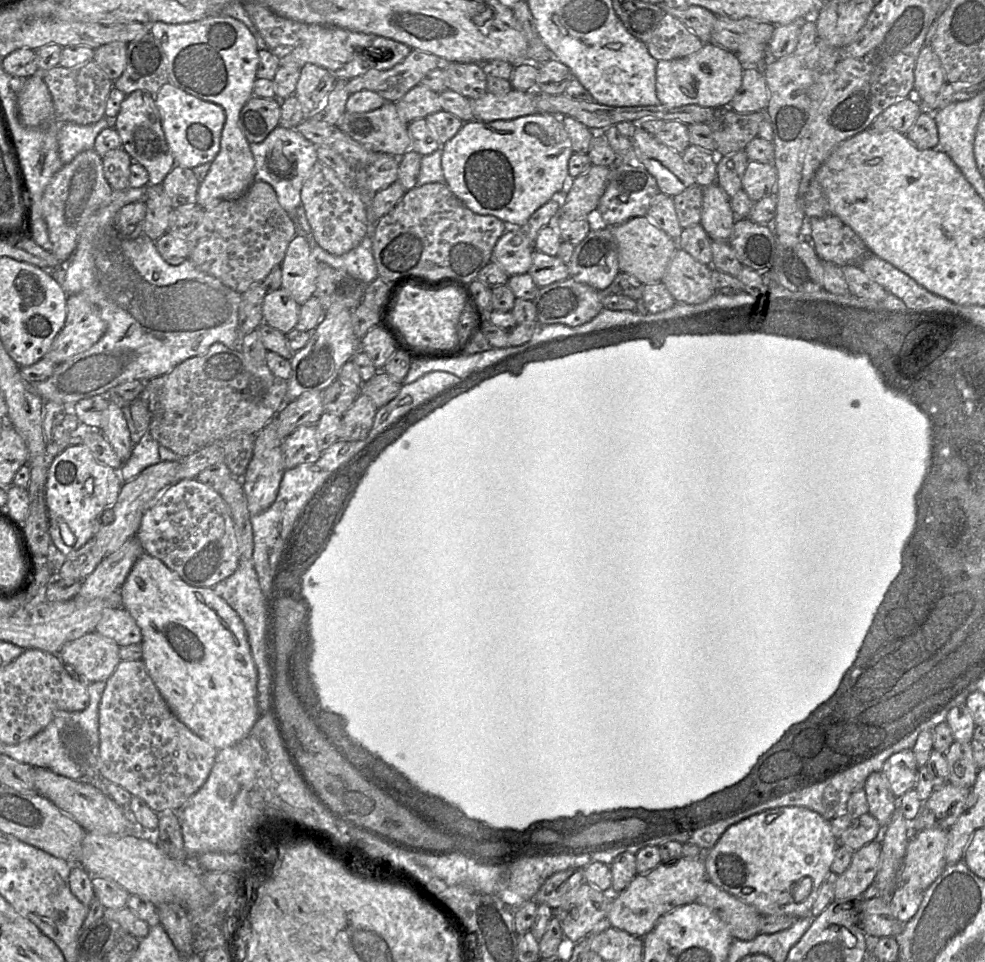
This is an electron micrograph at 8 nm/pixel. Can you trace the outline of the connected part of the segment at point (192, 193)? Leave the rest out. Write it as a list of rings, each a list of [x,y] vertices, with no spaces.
[[[175,165],[161,184],[173,209],[196,204],[200,182],[192,169]]]

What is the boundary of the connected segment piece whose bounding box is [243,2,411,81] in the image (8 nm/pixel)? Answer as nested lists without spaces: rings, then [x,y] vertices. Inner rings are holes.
[[[245,2],[243,7],[263,38],[267,50],[277,57],[280,66],[302,68],[306,64],[315,64],[330,71],[337,79],[348,81],[370,70],[388,70],[411,52],[409,46],[393,39],[332,26],[298,22],[279,16],[255,2]]]

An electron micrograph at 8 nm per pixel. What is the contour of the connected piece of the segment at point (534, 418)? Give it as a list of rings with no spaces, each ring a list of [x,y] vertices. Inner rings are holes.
[[[751,333],[751,334],[740,334],[740,335],[722,335],[722,334],[715,334],[715,335],[708,335],[708,336],[669,336],[669,337],[667,337],[667,338],[666,338],[666,340],[665,340],[665,343],[664,343],[664,344],[663,344],[663,346],[662,346],[662,347],[661,347],[661,348],[659,348],[659,349],[653,349],[653,348],[652,348],[652,347],[651,347],[651,345],[650,345],[650,344],[649,344],[649,342],[648,342],[648,341],[647,341],[647,340],[633,340],[633,341],[628,341],[628,342],[623,342],[623,343],[620,343],[620,344],[618,344],[618,345],[615,345],[615,346],[609,346],[609,347],[605,347],[605,348],[598,348],[598,349],[594,349],[594,350],[590,350],[590,351],[586,351],[586,352],[581,352],[581,353],[577,353],[577,354],[572,354],[572,355],[569,355],[569,356],[566,356],[566,357],[563,357],[563,358],[559,358],[559,359],[555,359],[555,360],[549,360],[549,361],[544,361],[544,362],[533,362],[533,363],[530,363],[530,364],[528,364],[528,365],[527,365],[527,366],[526,366],[526,367],[525,367],[525,369],[524,369],[524,371],[523,371],[523,373],[522,373],[522,375],[521,375],[521,376],[519,376],[519,377],[514,377],[514,376],[512,376],[512,375],[510,375],[510,374],[508,374],[508,373],[504,373],[504,374],[501,374],[501,375],[499,375],[499,376],[497,376],[497,377],[495,377],[495,378],[493,378],[493,379],[491,379],[491,380],[488,380],[488,381],[486,381],[486,382],[484,382],[484,383],[482,383],[482,384],[481,384],[481,385],[479,385],[479,386],[478,386],[478,387],[476,387],[476,388],[474,388],[474,389],[473,389],[473,390],[471,390],[471,391],[469,391],[469,392],[468,392],[468,393],[466,393],[466,394],[463,394],[463,395],[461,395],[461,396],[459,396],[459,397],[457,397],[457,398],[455,398],[455,399],[453,399],[453,400],[452,400],[452,401],[450,401],[450,402],[449,402],[449,403],[448,403],[448,404],[447,404],[447,405],[445,405],[445,406],[444,406],[444,407],[442,407],[442,408],[440,408],[440,409],[438,409],[438,410],[437,410],[437,411],[435,411],[435,412],[434,412],[434,413],[432,413],[432,414],[431,414],[431,415],[430,415],[430,416],[428,416],[428,417],[427,417],[427,418],[426,418],[426,419],[424,419],[424,420],[423,420],[423,421],[421,421],[421,422],[419,422],[419,423],[418,423],[418,424],[416,424],[416,425],[414,425],[414,426],[413,426],[413,427],[411,427],[411,428],[410,428],[410,429],[409,429],[409,430],[408,430],[408,431],[407,431],[407,432],[406,432],[406,433],[405,433],[405,434],[404,434],[404,435],[403,435],[403,437],[402,437],[402,438],[401,438],[401,439],[400,439],[400,440],[398,440],[398,441],[397,441],[397,442],[396,442],[396,443],[395,443],[395,444],[393,444],[393,445],[391,445],[391,446],[390,446],[390,447],[389,447],[389,448],[387,448],[387,449],[386,449],[386,450],[385,450],[385,451],[384,451],[384,452],[383,452],[383,454],[382,454],[382,455],[381,455],[381,456],[380,456],[380,457],[379,457],[379,458],[378,458],[378,459],[377,459],[377,461],[376,461],[376,462],[375,462],[375,463],[374,463],[374,464],[373,464],[373,465],[372,465],[372,466],[371,466],[371,467],[370,467],[370,468],[369,468],[369,470],[368,470],[368,472],[367,472],[367,474],[366,474],[366,476],[365,476],[365,477],[364,477],[364,479],[363,479],[363,480],[362,480],[362,482],[361,482],[361,484],[360,484],[360,485],[359,485],[359,487],[358,487],[358,489],[357,489],[357,491],[356,491],[356,493],[355,493],[355,495],[354,495],[354,497],[353,497],[353,499],[352,499],[352,500],[351,500],[351,502],[350,502],[350,504],[349,504],[349,506],[348,506],[348,508],[347,508],[347,510],[346,510],[346,512],[345,512],[345,514],[344,514],[344,516],[343,516],[343,518],[342,518],[342,520],[341,520],[341,522],[340,522],[340,523],[339,523],[339,525],[338,525],[338,526],[337,526],[337,528],[336,528],[336,532],[335,532],[335,534],[334,534],[334,536],[333,536],[333,537],[332,537],[332,539],[331,539],[331,540],[330,540],[330,542],[329,542],[329,544],[328,544],[328,546],[327,546],[327,548],[326,548],[326,550],[325,550],[325,551],[324,551],[324,553],[323,553],[323,554],[322,554],[322,555],[321,555],[321,557],[320,557],[320,558],[319,558],[319,559],[318,559],[318,560],[317,560],[317,561],[316,561],[316,562],[315,562],[315,564],[314,564],[314,565],[313,565],[313,566],[312,566],[312,567],[311,567],[311,568],[310,568],[310,569],[309,569],[309,571],[308,571],[308,572],[307,572],[307,573],[306,573],[306,575],[305,575],[305,576],[304,576],[304,579],[303,579],[303,593],[304,593],[304,595],[305,595],[305,597],[306,597],[306,599],[307,599],[307,601],[308,601],[308,603],[309,603],[309,607],[310,607],[310,614],[311,614],[311,619],[310,619],[310,626],[311,626],[311,639],[312,639],[312,655],[311,655],[311,659],[310,659],[310,664],[309,664],[309,670],[310,670],[310,673],[311,673],[311,676],[312,676],[312,680],[313,680],[313,682],[314,682],[314,685],[315,685],[315,688],[316,688],[316,691],[317,691],[317,694],[318,694],[318,697],[319,697],[319,700],[320,700],[320,704],[321,704],[321,705],[322,705],[322,707],[323,707],[323,708],[324,708],[324,709],[325,709],[325,710],[327,710],[327,711],[331,711],[331,712],[334,712],[334,713],[336,713],[336,714],[338,714],[338,715],[340,715],[340,716],[341,716],[341,717],[343,717],[343,719],[344,719],[344,720],[345,720],[345,728],[346,728],[346,731],[347,731],[347,733],[348,733],[348,735],[349,735],[349,736],[350,736],[350,737],[351,737],[351,738],[353,738],[353,739],[354,739],[354,740],[356,740],[356,741],[358,741],[358,742],[359,742],[359,743],[361,743],[361,744],[363,744],[363,745],[364,745],[364,746],[365,746],[365,747],[366,747],[366,748],[368,748],[368,749],[369,749],[369,750],[370,750],[370,751],[372,751],[372,752],[373,752],[373,753],[376,753],[376,754],[377,754],[377,755],[379,755],[379,756],[380,756],[380,757],[382,757],[382,758],[383,758],[383,759],[384,759],[384,760],[385,760],[385,761],[387,761],[387,762],[389,762],[389,763],[390,763],[390,764],[392,764],[392,765],[393,765],[393,766],[395,766],[395,767],[396,767],[396,768],[397,768],[397,769],[398,769],[398,770],[400,770],[400,771],[401,771],[401,772],[403,772],[403,773],[404,773],[404,774],[405,774],[405,775],[406,775],[406,776],[407,776],[407,777],[409,777],[409,778],[410,778],[410,779],[411,779],[411,780],[412,780],[412,781],[413,781],[413,782],[414,782],[414,783],[415,783],[415,784],[416,784],[416,785],[417,785],[417,786],[418,786],[418,787],[420,787],[420,788],[421,788],[421,789],[423,789],[423,790],[425,790],[425,791],[428,791],[428,792],[430,792],[430,793],[432,793],[432,794],[435,794],[435,795],[438,795],[438,796],[440,796],[440,797],[442,797],[442,798],[444,798],[444,799],[446,799],[446,800],[448,800],[448,801],[449,801],[449,802],[451,802],[451,803],[453,803],[453,804],[455,804],[455,805],[457,805],[457,806],[458,806],[458,807],[459,807],[459,808],[460,808],[460,809],[461,809],[461,810],[462,810],[462,811],[463,811],[463,812],[464,812],[464,813],[465,813],[465,814],[466,814],[466,815],[467,815],[467,816],[469,816],[469,817],[471,817],[471,818],[474,818],[474,819],[477,819],[477,820],[481,820],[481,821],[484,821],[484,822],[486,822],[486,823],[488,823],[488,824],[490,824],[490,825],[491,825],[491,826],[493,826],[493,827],[496,827],[496,828],[512,828],[512,829],[517,829],[517,830],[522,830],[522,829],[525,829],[525,828],[527,828],[527,827],[528,827],[528,826],[529,826],[529,825],[530,825],[530,824],[531,824],[531,823],[533,823],[533,822],[534,822],[534,821],[536,821],[536,820],[540,820],[540,819],[554,819],[554,818],[557,818],[557,817],[561,817],[561,816],[573,816],[573,815],[575,815],[575,814],[576,814],[576,813],[578,813],[578,812],[582,812],[582,813],[585,813],[585,814],[590,814],[590,813],[592,813],[592,812],[596,812],[596,811],[604,811],[604,810],[612,810],[612,809],[614,809],[614,808],[620,808],[620,807],[628,807],[628,808],[632,808],[632,807],[643,807],[643,808],[648,808],[648,809],[663,809],[663,808],[671,808],[671,807],[677,807],[677,806],[683,806],[683,805],[685,805],[685,804],[687,804],[687,803],[690,803],[690,802],[692,802],[692,801],[696,801],[696,800],[699,800],[699,799],[702,799],[702,798],[704,798],[704,797],[706,797],[706,796],[707,796],[707,795],[709,795],[709,794],[711,794],[711,793],[712,793],[712,792],[715,792],[715,791],[717,791],[717,790],[719,790],[719,789],[722,789],[722,788],[724,788],[724,787],[726,787],[726,786],[728,786],[728,785],[731,785],[731,784],[733,784],[733,783],[735,783],[735,782],[736,782],[736,781],[738,781],[738,780],[739,780],[739,779],[741,779],[741,778],[743,778],[743,777],[744,777],[744,776],[745,776],[745,775],[746,775],[746,774],[747,774],[747,773],[748,773],[748,772],[749,772],[749,771],[750,771],[750,770],[751,770],[751,768],[752,768],[752,767],[753,767],[753,765],[754,765],[754,764],[755,764],[755,763],[756,763],[756,761],[757,761],[757,759],[758,759],[758,758],[759,758],[759,756],[760,756],[760,755],[762,755],[762,754],[763,754],[763,753],[764,753],[764,752],[765,752],[765,751],[767,751],[767,750],[768,750],[768,749],[769,749],[769,748],[770,748],[770,747],[771,747],[771,746],[772,746],[772,745],[773,745],[773,744],[774,744],[774,743],[775,743],[775,742],[777,742],[777,741],[778,741],[778,740],[779,740],[779,738],[780,738],[780,737],[781,737],[781,736],[782,736],[782,735],[783,735],[783,733],[784,733],[784,732],[785,732],[785,731],[786,731],[786,730],[787,730],[787,729],[788,729],[788,728],[789,728],[789,727],[790,727],[790,726],[791,726],[791,725],[793,725],[793,724],[795,724],[795,723],[797,723],[797,722],[800,722],[800,721],[802,721],[802,720],[804,720],[804,719],[805,719],[805,718],[806,718],[806,717],[807,717],[807,716],[808,716],[808,715],[809,715],[809,714],[810,714],[810,713],[811,713],[811,712],[812,712],[812,711],[813,711],[813,710],[814,710],[814,709],[815,709],[815,708],[816,708],[816,707],[817,707],[817,706],[818,706],[818,705],[819,705],[819,704],[820,704],[820,703],[821,703],[821,702],[823,702],[823,701],[825,701],[825,700],[826,700],[826,699],[828,699],[828,698],[829,698],[829,697],[830,697],[830,696],[831,696],[831,695],[832,695],[832,694],[833,694],[833,693],[834,693],[834,691],[835,691],[835,690],[836,690],[836,688],[837,688],[837,687],[838,687],[838,685],[839,685],[839,682],[840,682],[840,680],[841,680],[841,678],[842,678],[842,676],[843,676],[843,674],[844,674],[844,673],[845,673],[845,671],[846,671],[846,670],[847,670],[847,669],[848,669],[848,668],[849,668],[849,667],[850,667],[850,665],[851,665],[851,664],[852,664],[852,663],[853,663],[853,661],[854,661],[854,659],[855,659],[855,657],[856,657],[856,655],[857,655],[857,652],[858,652],[858,650],[859,650],[859,648],[860,648],[860,646],[861,646],[861,643],[862,643],[862,641],[863,641],[863,639],[864,639],[864,636],[865,636],[865,634],[866,634],[866,632],[867,632],[867,630],[868,630],[868,628],[869,628],[869,626],[870,626],[870,624],[871,624],[871,622],[872,622],[872,619],[873,619],[873,617],[874,617],[874,614],[875,614],[875,612],[876,612],[876,610],[877,610],[877,608],[878,608],[878,606],[879,606],[879,604],[880,604],[880,603],[881,603],[881,601],[882,601],[882,599],[883,599],[883,596],[884,596],[884,594],[885,594],[885,592],[886,592],[886,590],[887,590],[887,588],[888,588],[888,587],[889,587],[889,585],[890,585],[890,584],[891,584],[891,582],[892,582],[892,581],[893,581],[893,580],[894,580],[894,579],[895,579],[895,577],[896,577],[896,576],[897,576],[897,575],[898,575],[898,573],[899,573],[899,571],[900,571],[900,569],[901,569],[901,565],[902,565],[902,551],[903,551],[903,548],[904,548],[904,546],[905,546],[905,543],[906,543],[906,541],[907,541],[907,540],[908,540],[908,538],[909,538],[909,537],[910,537],[910,536],[911,536],[911,534],[912,534],[912,532],[913,532],[913,530],[914,530],[914,527],[915,527],[915,522],[916,522],[916,509],[915,509],[915,498],[916,498],[916,494],[917,494],[917,492],[918,492],[918,491],[919,491],[919,489],[920,489],[920,487],[921,487],[921,485],[922,485],[922,483],[923,483],[923,481],[924,481],[924,479],[925,479],[925,477],[926,477],[926,475],[927,475],[927,472],[928,472],[928,470],[929,470],[929,467],[930,467],[930,464],[931,464],[931,457],[932,457],[932,448],[933,448],[933,440],[932,440],[932,428],[931,428],[931,424],[930,424],[930,421],[929,421],[929,418],[928,418],[928,416],[927,416],[927,415],[926,415],[926,414],[925,414],[925,413],[924,413],[924,412],[922,412],[922,411],[921,411],[921,410],[920,410],[920,409],[919,409],[919,408],[918,408],[918,407],[917,407],[917,406],[916,406],[916,405],[915,405],[915,404],[913,404],[913,403],[912,403],[912,402],[911,402],[911,401],[910,401],[910,400],[909,400],[909,399],[908,399],[908,398],[907,398],[907,397],[906,397],[906,396],[904,396],[904,395],[903,395],[903,394],[901,394],[901,393],[899,393],[899,392],[896,392],[896,391],[894,391],[894,390],[892,390],[892,389],[890,389],[890,388],[889,388],[889,387],[887,387],[887,386],[886,386],[886,385],[885,385],[885,384],[884,384],[884,382],[883,382],[883,381],[882,381],[882,379],[881,379],[881,377],[880,377],[880,375],[879,375],[879,374],[878,374],[878,372],[877,372],[877,371],[876,371],[876,369],[875,369],[875,368],[874,368],[874,366],[873,366],[873,365],[872,365],[872,363],[871,363],[871,361],[870,361],[870,359],[869,359],[869,358],[868,358],[868,356],[866,356],[866,355],[865,355],[865,354],[857,354],[857,355],[856,355],[856,354],[850,354],[850,353],[847,353],[847,352],[845,352],[845,351],[842,351],[842,350],[838,350],[838,349],[834,349],[834,348],[829,348],[829,347],[825,347],[825,346],[823,346],[823,345],[820,345],[820,344],[817,344],[817,343],[811,343],[811,342],[807,342],[807,341],[802,341],[802,340],[796,340],[796,339],[790,339],[790,338],[785,338],[785,337],[779,337],[779,336],[774,336],[774,335],[767,335],[767,334],[762,334],[762,333]]]

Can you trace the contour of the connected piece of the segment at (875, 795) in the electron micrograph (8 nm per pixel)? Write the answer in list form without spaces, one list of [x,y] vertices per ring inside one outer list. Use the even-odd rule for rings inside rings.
[[[882,772],[872,773],[864,786],[870,813],[881,825],[886,827],[897,808],[897,800]]]

